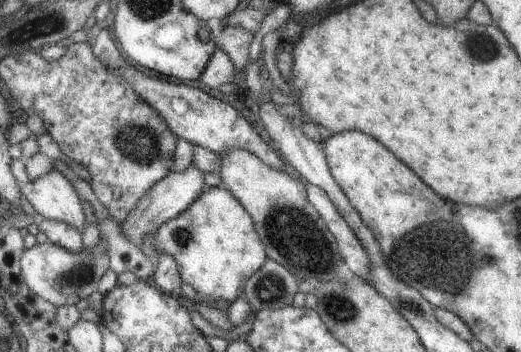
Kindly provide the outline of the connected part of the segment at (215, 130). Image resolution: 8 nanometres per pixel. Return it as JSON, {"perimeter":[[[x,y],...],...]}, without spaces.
{"perimeter":[[[95,23],[85,32],[86,42],[94,54],[94,57],[101,61],[103,66],[114,70],[132,88],[132,91],[142,101],[145,101],[165,121],[167,128],[177,137],[186,140],[194,146],[213,151],[216,155],[228,148],[238,148],[252,152],[263,164],[274,169],[290,172],[284,163],[284,159],[278,151],[269,143],[266,144],[265,137],[260,130],[254,130],[252,125],[232,106],[212,99],[210,95],[202,93],[199,88],[188,85],[169,83],[162,78],[150,78],[136,70],[136,67],[128,65],[122,55],[118,54],[118,45],[111,34],[108,26],[102,23]]]}

